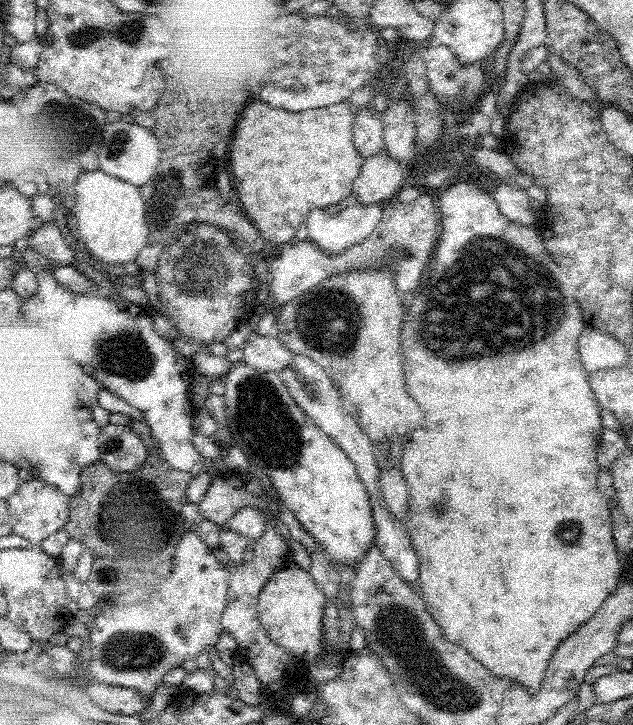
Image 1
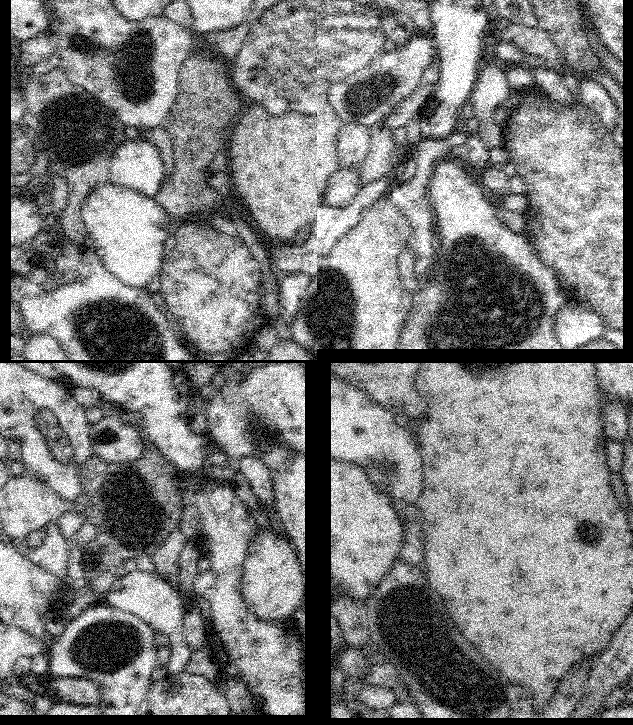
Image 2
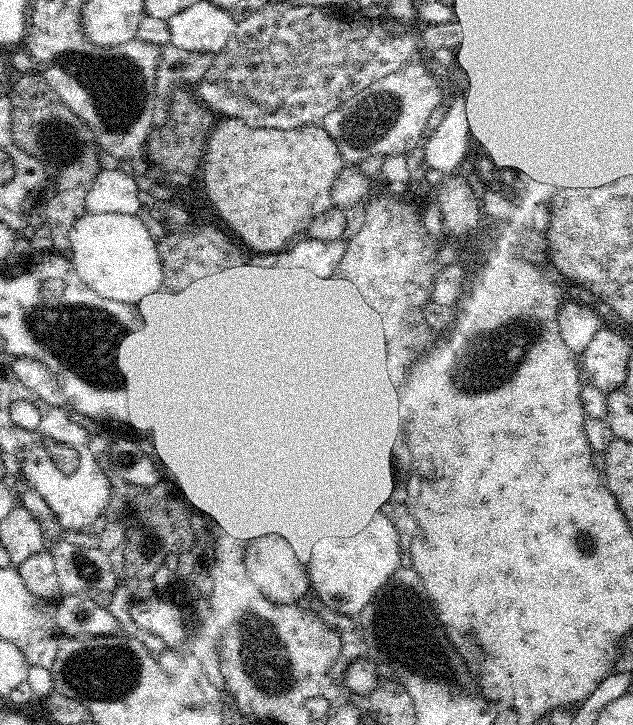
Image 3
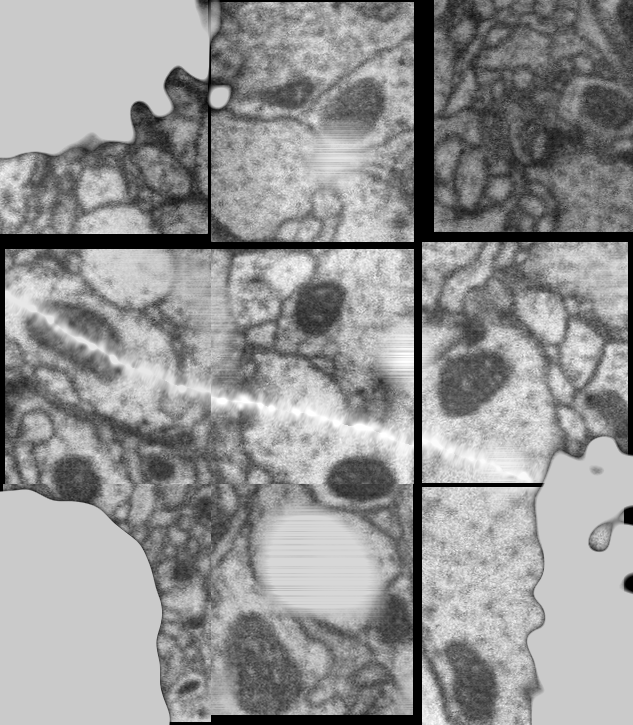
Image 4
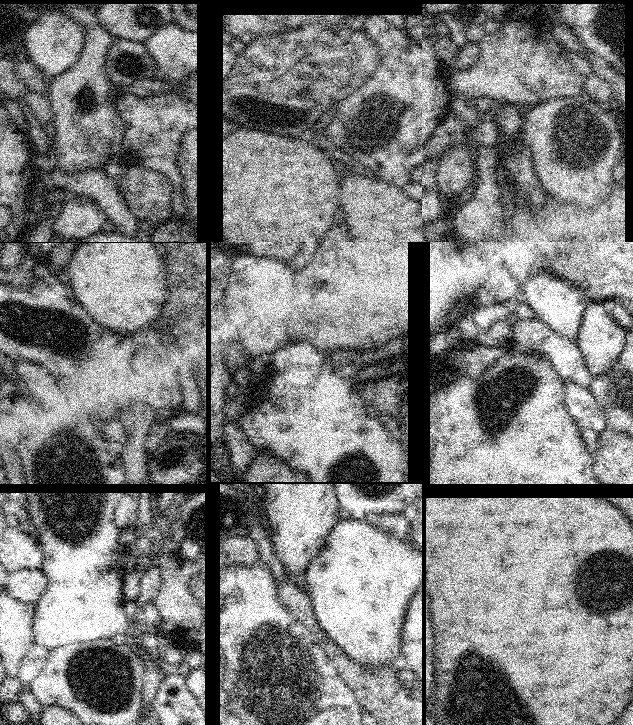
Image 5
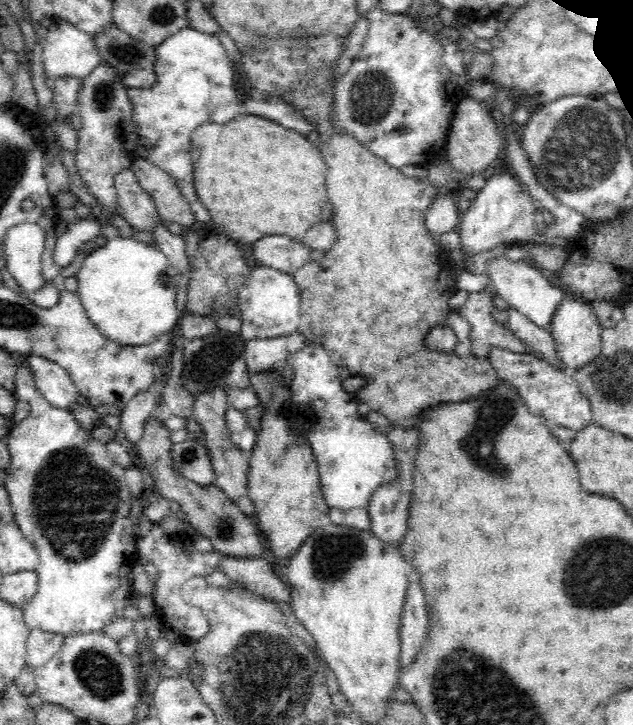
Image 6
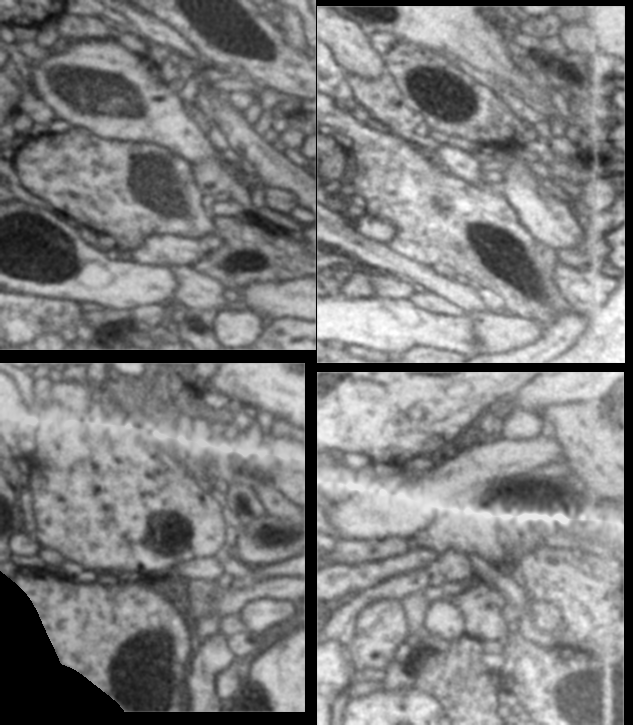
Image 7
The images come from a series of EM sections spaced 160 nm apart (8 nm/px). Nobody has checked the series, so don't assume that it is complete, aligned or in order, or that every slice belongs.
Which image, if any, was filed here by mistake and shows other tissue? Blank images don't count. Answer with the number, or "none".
7

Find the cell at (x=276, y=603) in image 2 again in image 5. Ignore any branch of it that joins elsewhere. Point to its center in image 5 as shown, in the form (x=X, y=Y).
(x=302, y=506)

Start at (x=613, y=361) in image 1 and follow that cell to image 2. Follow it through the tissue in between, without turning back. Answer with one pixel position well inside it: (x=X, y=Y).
(x=575, y=330)

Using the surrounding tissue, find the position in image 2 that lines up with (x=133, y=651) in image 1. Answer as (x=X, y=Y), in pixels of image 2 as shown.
(x=121, y=640)

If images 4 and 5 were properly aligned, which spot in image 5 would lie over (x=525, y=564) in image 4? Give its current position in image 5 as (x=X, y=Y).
(x=538, y=570)

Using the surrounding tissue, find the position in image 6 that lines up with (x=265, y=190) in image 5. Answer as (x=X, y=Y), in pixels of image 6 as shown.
(x=259, y=173)

